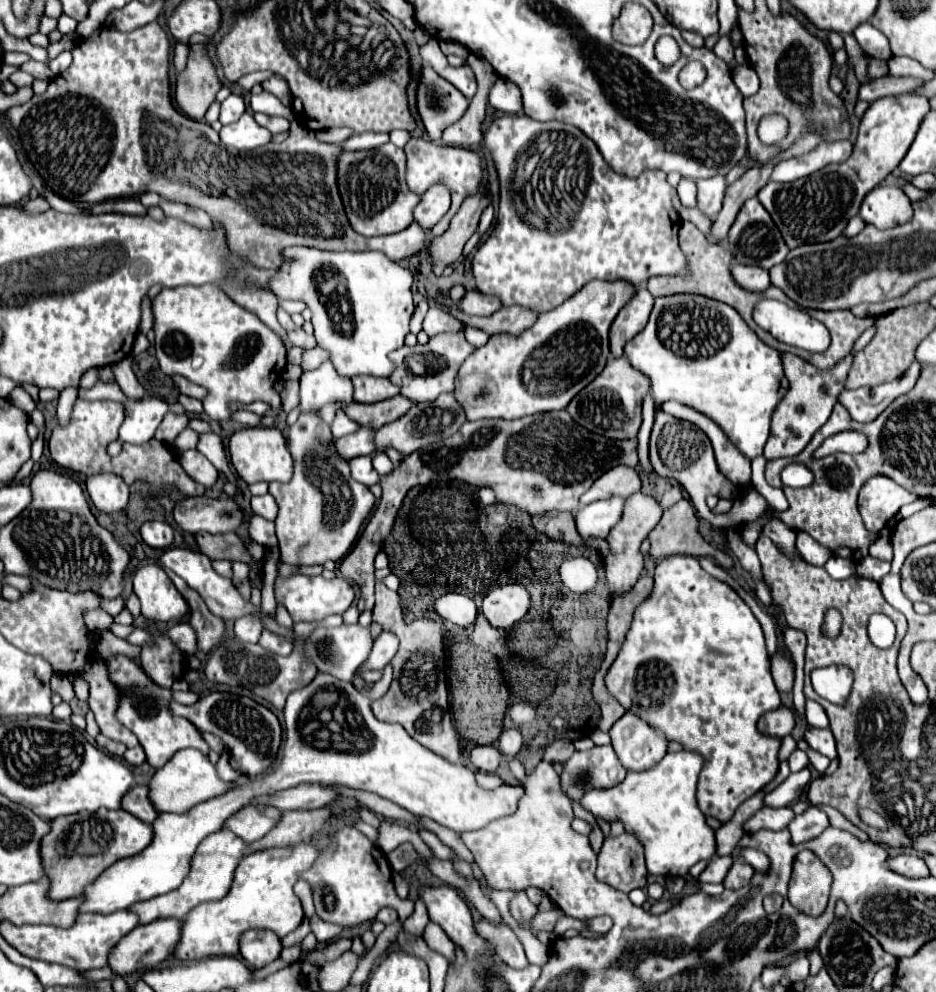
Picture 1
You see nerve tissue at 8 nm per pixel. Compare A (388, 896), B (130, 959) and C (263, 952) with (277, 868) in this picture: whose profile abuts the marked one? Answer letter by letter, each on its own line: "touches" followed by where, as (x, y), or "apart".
A: touches (311, 864)
B: touches (177, 939)
C: touches (254, 929)

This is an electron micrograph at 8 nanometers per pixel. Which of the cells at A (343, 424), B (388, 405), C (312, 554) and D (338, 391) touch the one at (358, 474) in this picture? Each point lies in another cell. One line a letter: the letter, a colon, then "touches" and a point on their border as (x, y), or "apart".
A: apart
B: apart
C: touches (353, 477)
D: apart

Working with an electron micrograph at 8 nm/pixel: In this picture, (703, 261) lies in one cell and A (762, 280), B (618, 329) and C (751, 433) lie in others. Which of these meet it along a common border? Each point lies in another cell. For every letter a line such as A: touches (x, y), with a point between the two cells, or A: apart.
A: touches (744, 287)
B: touches (648, 291)
C: touches (713, 299)

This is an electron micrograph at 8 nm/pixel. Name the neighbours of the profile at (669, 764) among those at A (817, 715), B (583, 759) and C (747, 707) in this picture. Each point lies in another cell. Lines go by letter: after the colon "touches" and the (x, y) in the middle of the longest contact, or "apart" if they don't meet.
A: apart
B: touches (604, 789)
C: touches (698, 777)

